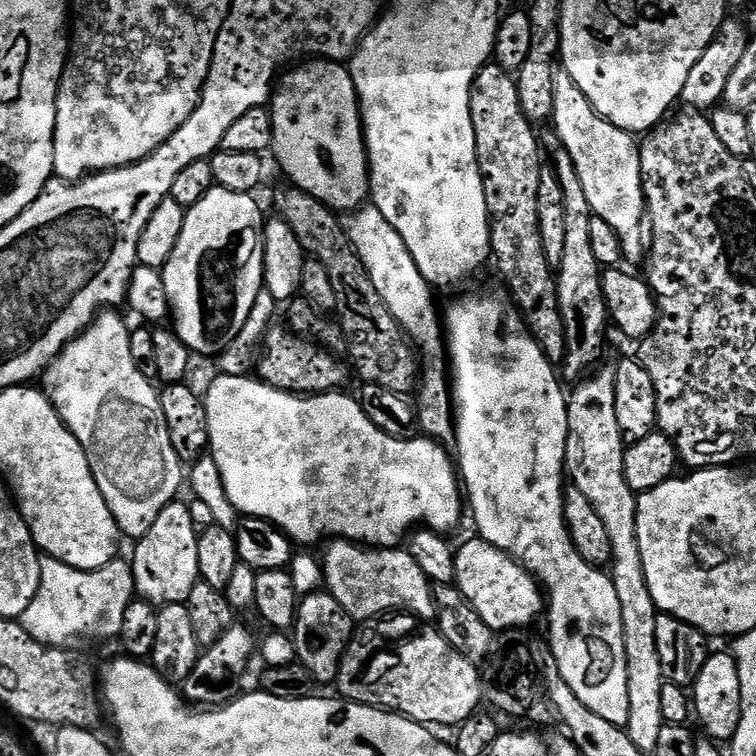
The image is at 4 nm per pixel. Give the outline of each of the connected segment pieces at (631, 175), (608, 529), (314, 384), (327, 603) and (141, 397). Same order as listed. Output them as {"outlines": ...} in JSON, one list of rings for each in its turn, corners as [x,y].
{"outlines":[[[[563,70],[557,71],[554,78],[554,110],[550,122],[556,126],[559,145],[570,154],[578,178],[582,178],[582,190],[586,190],[586,202],[590,202],[593,216],[614,226],[622,242],[625,261],[643,261],[646,256],[646,205],[637,137],[599,116],[586,94],[578,90],[574,78]]],[[[600,366],[587,378],[579,381],[568,396],[568,437],[566,438],[566,458],[564,467],[571,487],[582,490],[582,495],[590,502],[594,514],[602,518],[604,537],[610,542],[612,559],[610,575],[614,590],[618,593],[618,606],[622,606],[622,642],[626,642],[626,676],[630,694],[630,718],[626,731],[634,745],[647,754],[655,753],[662,726],[662,686],[666,683],[662,674],[662,662],[658,658],[657,627],[658,611],[654,598],[650,598],[650,586],[646,584],[646,570],[642,566],[642,550],[638,550],[638,518],[636,517],[637,493],[630,490],[624,469],[625,443],[622,430],[618,430],[618,417],[614,406],[615,367]]],[[[272,326],[264,335],[254,368],[259,379],[278,390],[302,396],[315,396],[321,392],[334,392],[345,387],[343,384],[348,380],[348,372],[350,376],[350,368],[340,359],[337,353],[329,352],[319,344],[313,344],[287,326]]],[[[317,590],[299,601],[296,609],[294,639],[296,641],[296,658],[299,663],[310,670],[317,685],[331,685],[335,681],[344,652],[354,635],[354,621],[327,590]]],[[[101,311],[75,340],[70,341],[55,356],[52,363],[42,373],[42,381],[44,380],[42,391],[54,406],[56,413],[62,418],[62,422],[70,430],[70,434],[74,434],[74,438],[78,438],[78,442],[86,454],[86,462],[90,462],[90,474],[94,474],[94,482],[98,482],[98,490],[102,490],[102,498],[106,498],[106,506],[110,506],[110,514],[114,514],[114,522],[120,527],[121,533],[125,537],[139,538],[147,534],[150,526],[154,526],[154,518],[158,518],[158,514],[162,514],[165,506],[177,499],[176,491],[179,490],[180,483],[183,485],[186,480],[186,468],[178,458],[178,454],[174,454],[174,445],[170,443],[170,430],[166,426],[166,414],[162,414],[162,402],[157,385],[153,381],[147,380],[142,374],[142,370],[138,370],[138,366],[134,366],[134,358],[130,354],[130,338],[132,337],[130,324],[127,324],[116,312],[119,311]]]]}

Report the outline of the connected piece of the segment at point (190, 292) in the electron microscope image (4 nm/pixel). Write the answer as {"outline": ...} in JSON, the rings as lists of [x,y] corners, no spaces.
{"outline":[[[213,186],[197,204],[184,213],[178,246],[170,262],[162,269],[171,315],[176,316],[174,331],[197,357],[215,357],[235,338],[253,309],[254,298],[264,288],[264,226],[266,216],[260,213],[255,195]]]}

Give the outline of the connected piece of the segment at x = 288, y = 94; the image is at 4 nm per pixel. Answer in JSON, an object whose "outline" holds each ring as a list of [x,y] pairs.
{"outline":[[[312,58],[279,77],[275,85],[270,111],[274,138],[270,149],[280,168],[293,180],[299,191],[318,198],[327,208],[347,214],[369,199],[368,147],[364,145],[364,123],[360,120],[360,99],[354,90],[351,71],[343,63]]]}

